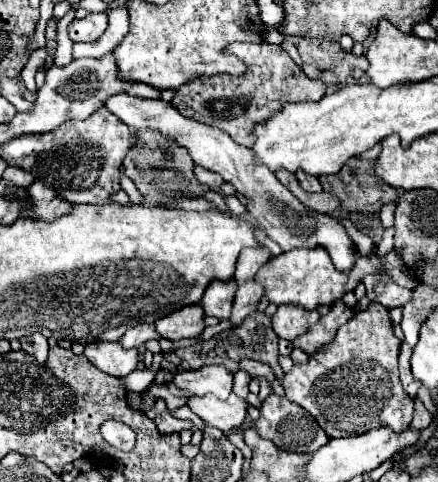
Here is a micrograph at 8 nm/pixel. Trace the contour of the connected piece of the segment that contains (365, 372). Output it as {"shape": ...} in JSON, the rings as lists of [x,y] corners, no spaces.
{"shape":[[[370,303],[366,311],[356,313],[346,325],[338,329],[330,345],[310,355],[306,365],[294,363],[294,367],[282,379],[282,387],[286,391],[286,397],[304,407],[320,423],[320,427],[326,431],[330,439],[362,435],[378,427],[390,427],[394,431],[402,431],[408,429],[414,407],[410,395],[406,395],[406,391],[402,391],[400,385],[398,353],[400,353],[400,339],[392,331],[388,307],[380,303]]]}

